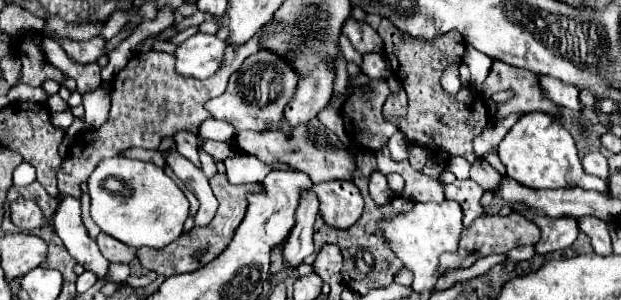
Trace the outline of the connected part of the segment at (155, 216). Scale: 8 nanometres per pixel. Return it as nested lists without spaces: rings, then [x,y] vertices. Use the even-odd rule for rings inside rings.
[[[105,158],[87,180],[91,194],[91,218],[109,236],[121,240],[127,246],[141,248],[165,248],[177,240],[183,232],[183,222],[189,214],[189,200],[181,188],[153,162],[141,162],[131,158]],[[105,178],[121,178],[129,186],[129,194],[111,194],[103,188]]]

